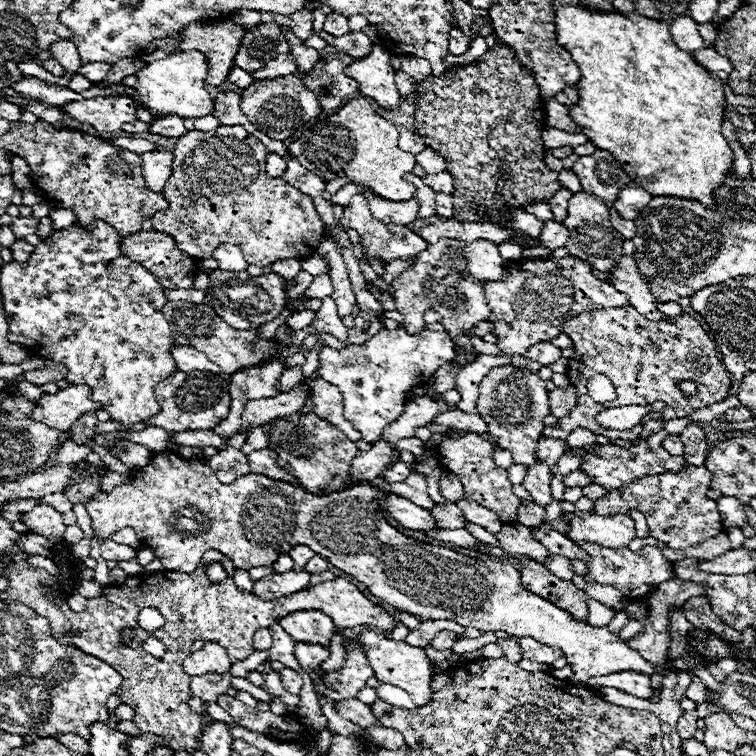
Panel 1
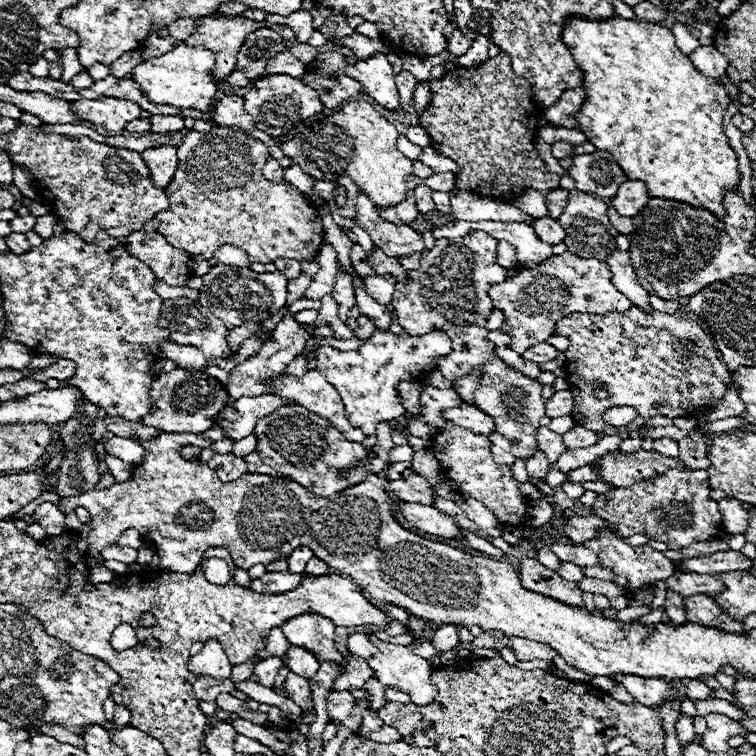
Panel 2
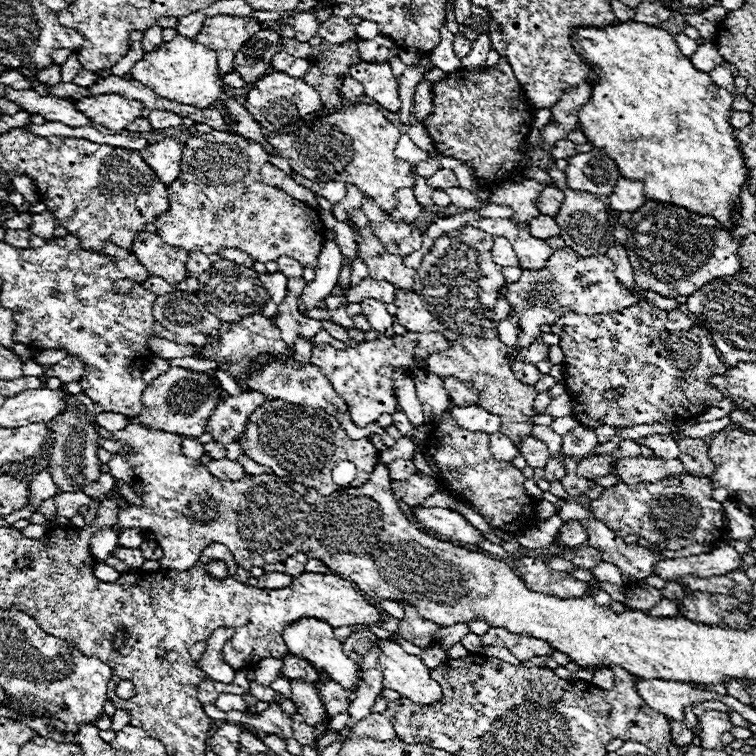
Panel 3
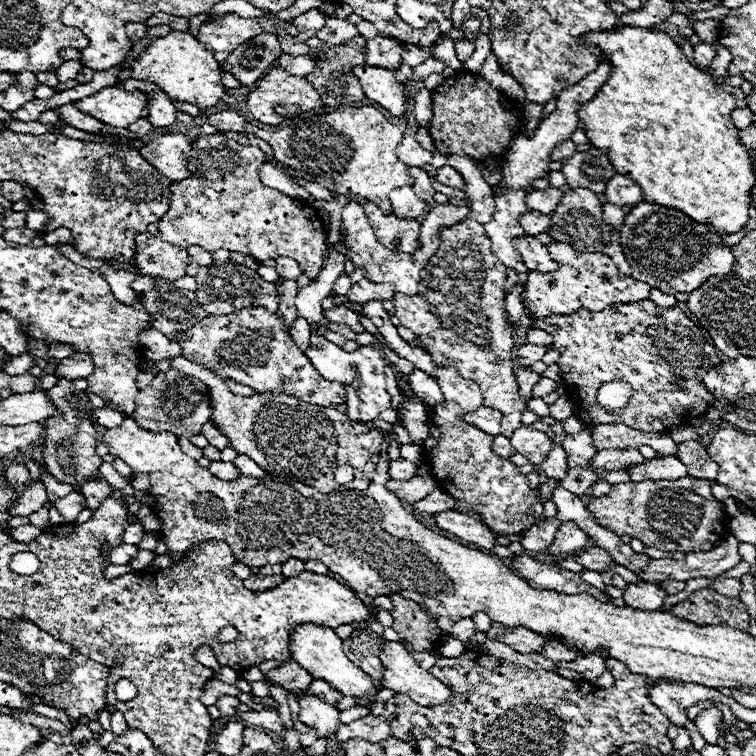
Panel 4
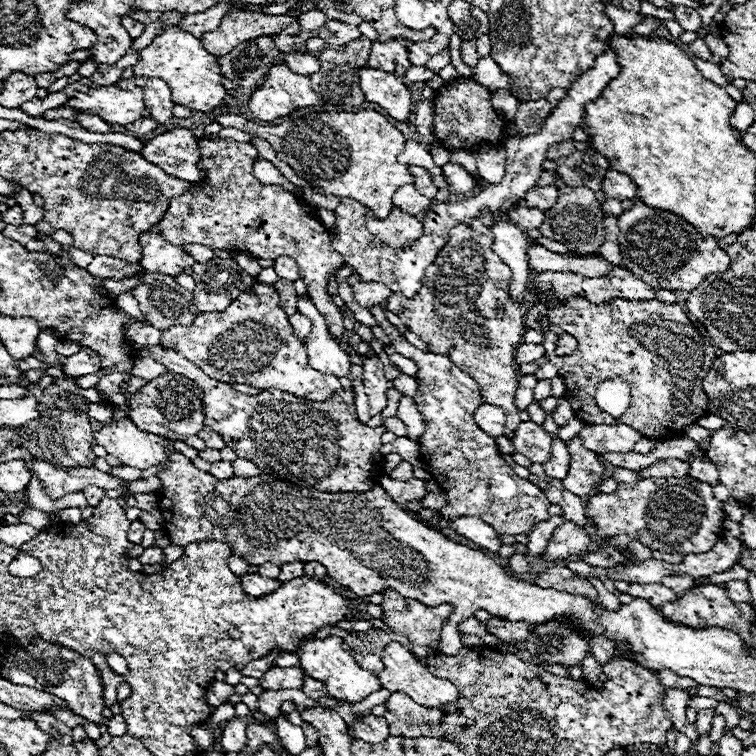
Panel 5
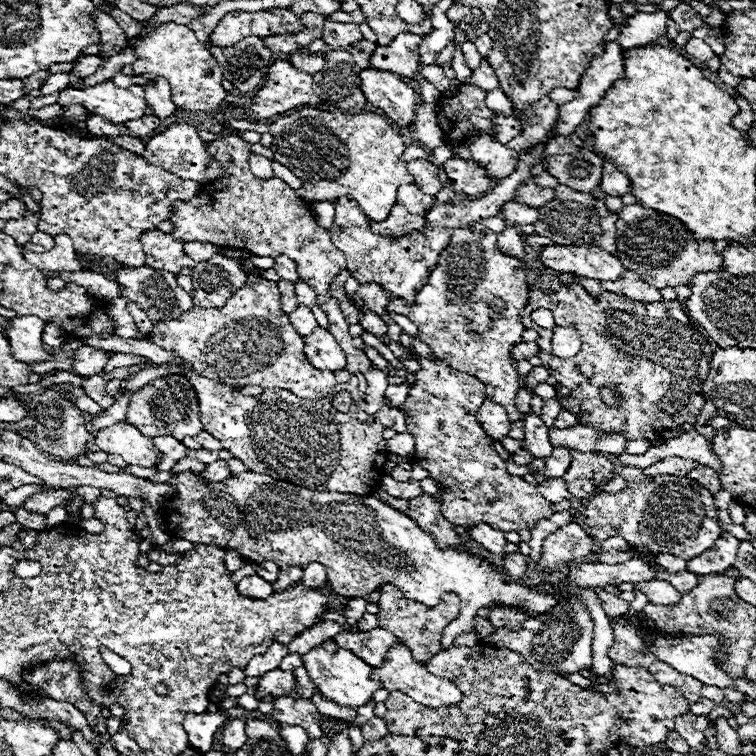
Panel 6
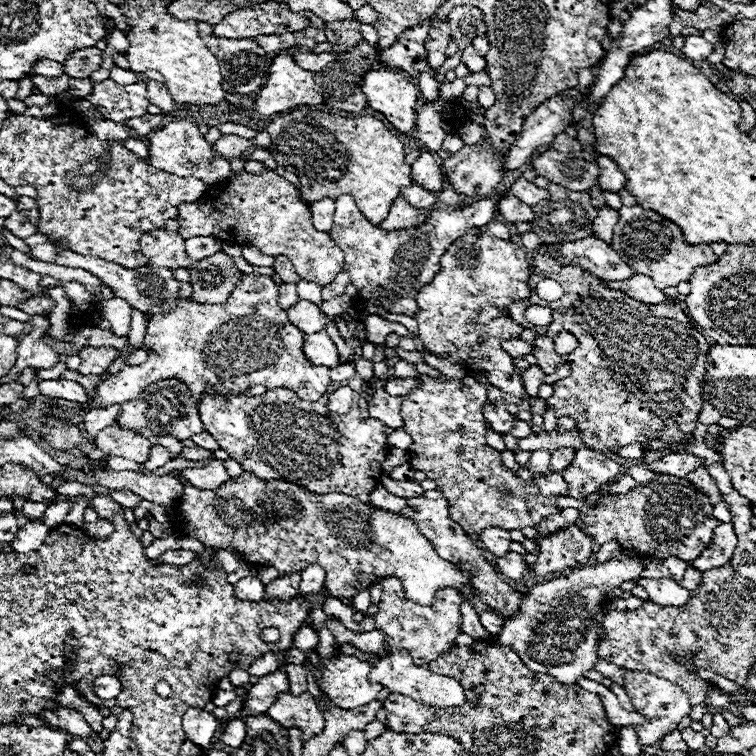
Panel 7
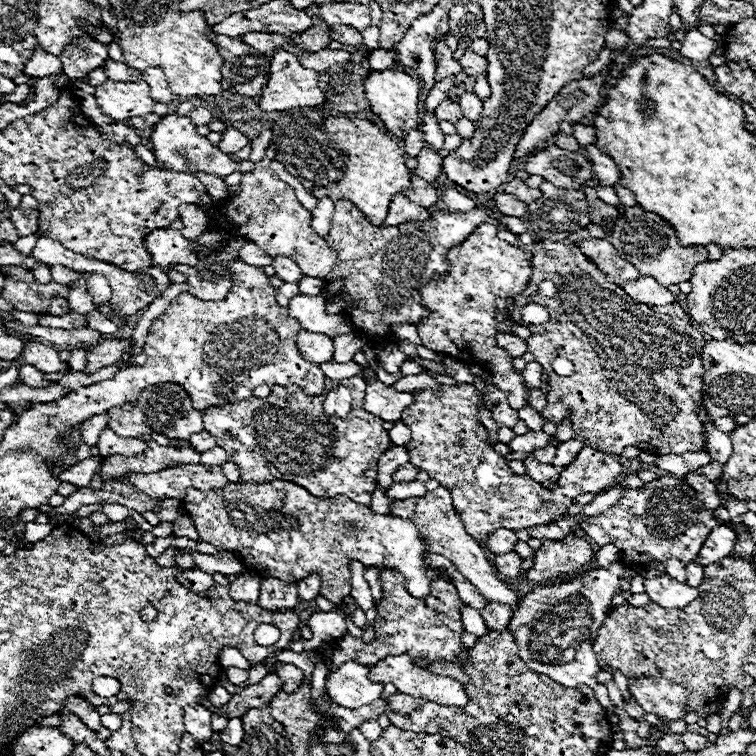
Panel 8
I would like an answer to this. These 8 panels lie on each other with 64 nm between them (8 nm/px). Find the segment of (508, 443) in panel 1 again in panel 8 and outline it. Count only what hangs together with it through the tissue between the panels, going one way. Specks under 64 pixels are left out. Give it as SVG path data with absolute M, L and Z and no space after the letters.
M482 222L466 242L454 246L448 252L448 260L452 270L438 282L426 284L422 288L422 304L430 308L430 318L422 320L418 334L422 344L434 352L448 354L454 360L465 363L476 363L490 370L494 376L494 386L506 392L512 408L522 408L526 404L526 384L522 374L512 368L512 358L496 344L496 334L506 332L510 328L504 322L496 322L494 298L514 298L518 296L532 274L532 264L526 258L528 254L522 248L514 248L508 242L500 240L498 226L490 222Z

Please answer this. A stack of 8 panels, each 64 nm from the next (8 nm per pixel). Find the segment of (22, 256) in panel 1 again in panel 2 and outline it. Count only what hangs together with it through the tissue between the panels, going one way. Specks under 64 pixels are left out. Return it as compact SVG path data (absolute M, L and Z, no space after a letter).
M12 232L8 238L6 238L6 244L10 250L14 250L16 254L24 254L26 250L30 250L30 244L26 240L26 234L20 234L20 232Z

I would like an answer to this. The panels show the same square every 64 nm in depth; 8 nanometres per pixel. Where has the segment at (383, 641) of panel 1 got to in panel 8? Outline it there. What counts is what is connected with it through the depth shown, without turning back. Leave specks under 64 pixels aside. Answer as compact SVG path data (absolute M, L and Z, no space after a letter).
M408 654L382 658L376 666L370 668L368 678L374 680L374 682L382 682L382 684L392 682L398 688L398 692L402 692L402 694L408 694L412 698L422 698L426 702L436 702L436 704L442 704L442 706L458 706L458 708L462 708L468 702L468 696L466 696L464 688L460 686L460 682L456 682L454 678L448 678L448 676L428 672L424 668L416 668Z

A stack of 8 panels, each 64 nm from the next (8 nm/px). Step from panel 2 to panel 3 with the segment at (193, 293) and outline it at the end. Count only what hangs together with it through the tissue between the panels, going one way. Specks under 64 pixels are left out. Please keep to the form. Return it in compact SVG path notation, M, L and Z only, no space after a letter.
M150 276L150 278L146 278L144 282L142 282L142 286L146 288L146 290L150 290L152 294L166 294L166 292L174 292L174 286L168 286L162 278L158 278L158 276Z

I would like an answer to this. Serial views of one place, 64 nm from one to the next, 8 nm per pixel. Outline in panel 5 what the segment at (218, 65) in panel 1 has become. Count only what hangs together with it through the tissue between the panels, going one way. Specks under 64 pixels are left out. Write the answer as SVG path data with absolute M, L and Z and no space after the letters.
M230 10L220 26L212 32L206 32L202 38L202 44L210 54L226 54L240 42L248 38L258 38L258 36L274 36L280 32L288 34L298 34L300 24L298 18L288 16L288 14L260 14L260 12L244 12L244 10Z

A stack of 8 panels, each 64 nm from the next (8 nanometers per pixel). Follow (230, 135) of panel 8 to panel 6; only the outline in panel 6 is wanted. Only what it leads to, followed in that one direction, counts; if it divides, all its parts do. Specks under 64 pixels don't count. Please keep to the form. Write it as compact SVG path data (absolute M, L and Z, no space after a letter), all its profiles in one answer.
M222 136L220 140L208 142L208 152L222 162L226 172L210 184L204 184L202 190L190 202L176 202L174 204L174 224L172 234L182 242L212 242L216 246L230 246L250 250L258 256L280 256L286 254L296 262L296 270L300 280L316 288L320 308L328 314L330 332L338 338L338 344L346 352L348 370L366 374L370 370L370 360L362 350L352 346L352 336L348 334L348 324L338 308L338 302L328 296L330 282L346 268L344 254L332 244L330 232L318 228L310 204L296 196L284 180L260 180L252 176L248 158L250 158L250 144L238 136Z

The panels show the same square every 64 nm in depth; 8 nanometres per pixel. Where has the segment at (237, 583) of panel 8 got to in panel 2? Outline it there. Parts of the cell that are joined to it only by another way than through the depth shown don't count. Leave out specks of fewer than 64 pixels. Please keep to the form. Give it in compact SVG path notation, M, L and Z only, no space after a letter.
M266 572L262 578L256 578L250 582L252 590L258 592L270 592L270 594L282 594L286 590L294 590L304 574L290 574L290 572Z

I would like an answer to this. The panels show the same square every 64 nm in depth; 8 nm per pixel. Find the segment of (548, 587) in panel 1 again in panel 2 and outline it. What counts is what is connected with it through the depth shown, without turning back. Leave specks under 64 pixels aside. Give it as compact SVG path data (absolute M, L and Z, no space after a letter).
M536 558L520 560L521 584L527 590L566 602L566 604L582 604L582 590L576 582L562 580L554 570L542 566Z

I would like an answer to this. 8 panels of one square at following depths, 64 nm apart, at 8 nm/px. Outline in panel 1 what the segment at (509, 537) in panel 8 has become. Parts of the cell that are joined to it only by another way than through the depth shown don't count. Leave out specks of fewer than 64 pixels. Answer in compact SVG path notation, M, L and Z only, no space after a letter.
M386 494L384 500L386 500L386 510L390 518L398 520L402 526L412 530L440 530L430 510L424 510L414 502L408 502L406 498L400 498L394 494Z

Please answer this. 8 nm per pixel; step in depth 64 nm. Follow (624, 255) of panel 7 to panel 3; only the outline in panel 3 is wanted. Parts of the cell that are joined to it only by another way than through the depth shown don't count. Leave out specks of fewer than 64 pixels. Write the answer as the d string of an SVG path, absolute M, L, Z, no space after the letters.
M648 200L630 216L626 254L634 268L634 282L642 290L654 290L660 296L690 296L706 282L722 276L734 276L740 270L736 256L738 242L730 238L730 230L720 230L712 218L694 216L680 206L658 204Z

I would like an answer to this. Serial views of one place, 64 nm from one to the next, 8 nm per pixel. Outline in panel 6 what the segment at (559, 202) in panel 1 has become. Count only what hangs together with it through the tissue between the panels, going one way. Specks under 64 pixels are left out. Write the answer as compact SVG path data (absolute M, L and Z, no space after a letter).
M534 180L520 184L514 194L516 194L518 202L526 202L526 206L534 206L534 208L538 208L538 206L542 206L554 198L552 188L540 188L534 184Z

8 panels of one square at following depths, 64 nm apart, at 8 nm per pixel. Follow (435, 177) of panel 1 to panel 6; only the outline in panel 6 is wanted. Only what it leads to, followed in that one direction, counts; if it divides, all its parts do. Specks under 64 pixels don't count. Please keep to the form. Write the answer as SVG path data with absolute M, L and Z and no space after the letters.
M452 156L448 162L444 162L442 168L448 176L448 184L452 186L452 190L466 194L466 196L480 198L496 184L496 180L490 178L486 170L474 160Z

